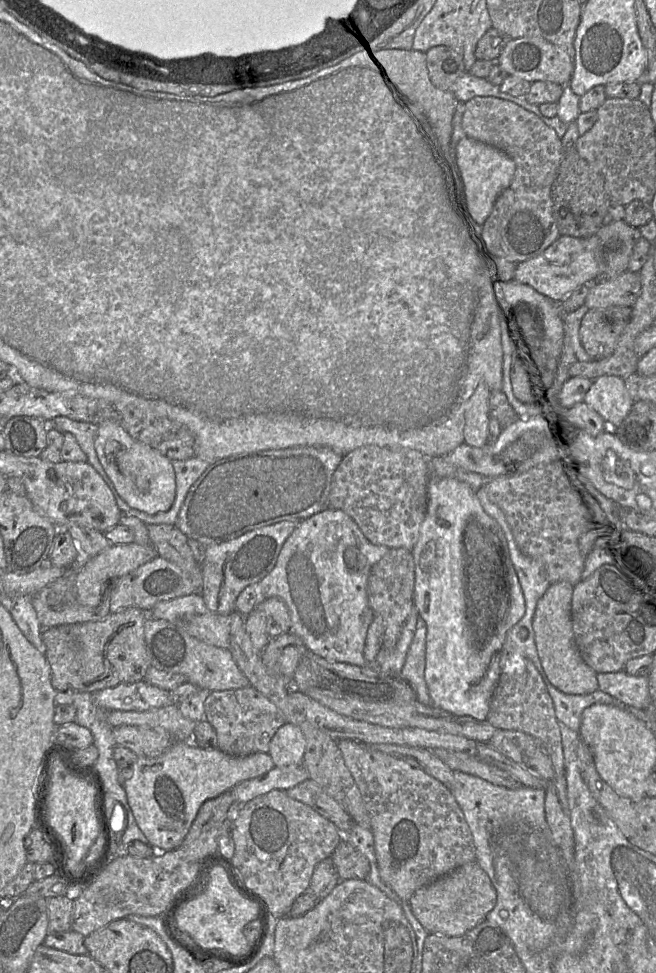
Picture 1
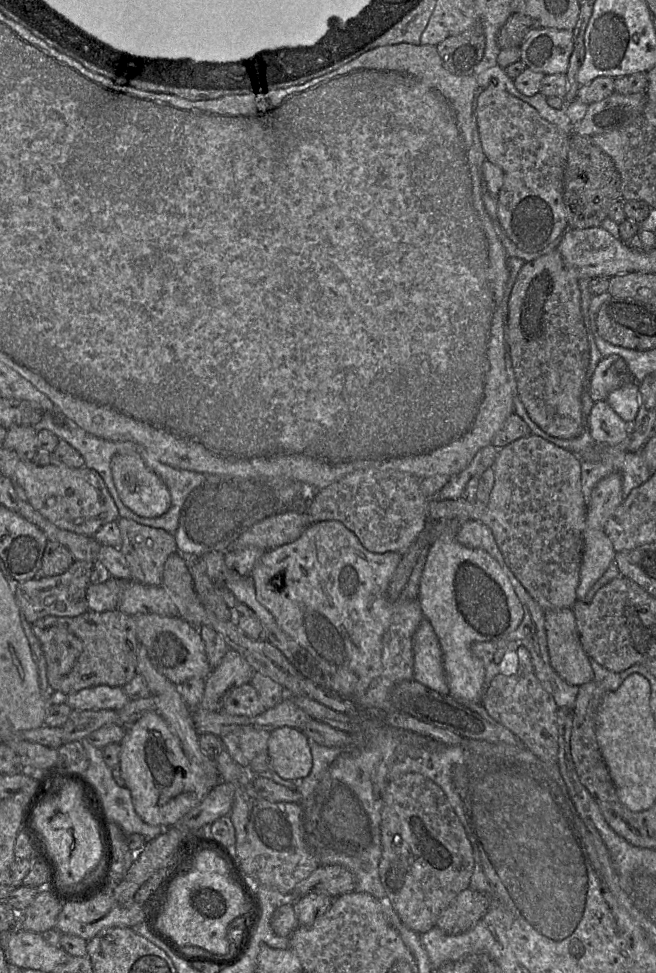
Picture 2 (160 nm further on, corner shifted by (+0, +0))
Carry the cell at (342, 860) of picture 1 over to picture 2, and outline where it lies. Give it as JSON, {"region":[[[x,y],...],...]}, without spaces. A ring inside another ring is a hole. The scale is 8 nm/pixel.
{"region":[[[339,865],[319,866],[306,879],[299,882],[287,900],[296,899],[309,894],[321,893],[336,898],[342,894],[355,890],[356,880],[354,875]]]}

